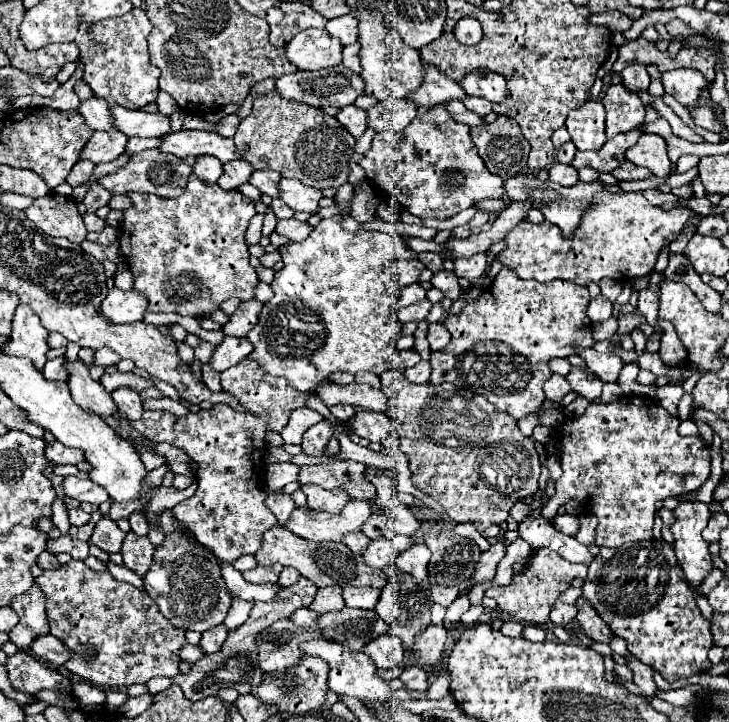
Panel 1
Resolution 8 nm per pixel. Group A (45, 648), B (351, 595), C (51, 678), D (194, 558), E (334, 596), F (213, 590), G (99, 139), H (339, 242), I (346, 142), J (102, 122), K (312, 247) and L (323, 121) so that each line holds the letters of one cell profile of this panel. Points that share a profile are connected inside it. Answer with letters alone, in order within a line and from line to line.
A
B
C
D F
E
G
H K
I L
J

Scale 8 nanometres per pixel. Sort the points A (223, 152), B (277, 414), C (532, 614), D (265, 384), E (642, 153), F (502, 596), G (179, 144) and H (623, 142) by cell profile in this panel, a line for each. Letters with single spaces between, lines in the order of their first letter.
A G
B D
C F
E
H

